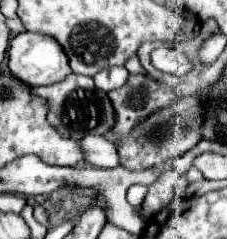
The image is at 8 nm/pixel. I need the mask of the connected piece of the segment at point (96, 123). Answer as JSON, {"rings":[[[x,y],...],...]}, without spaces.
{"rings":[[[69,74],[61,82],[51,84],[51,86],[35,86],[31,92],[39,98],[45,98],[49,104],[47,112],[47,122],[57,128],[57,132],[65,138],[79,140],[89,134],[99,134],[105,136],[113,128],[115,122],[115,112],[111,106],[111,100],[107,98],[105,92],[99,92],[89,76],[77,76]]]}

